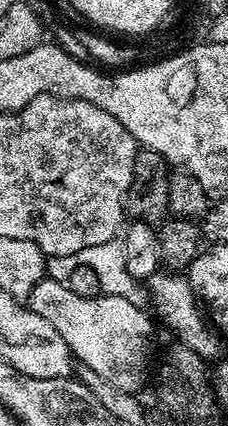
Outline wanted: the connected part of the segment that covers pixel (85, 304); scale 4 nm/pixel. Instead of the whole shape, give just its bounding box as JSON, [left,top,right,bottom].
[27,276,154,393]

